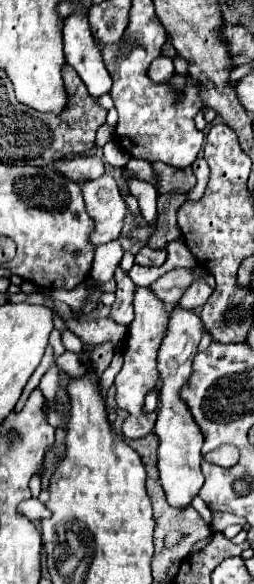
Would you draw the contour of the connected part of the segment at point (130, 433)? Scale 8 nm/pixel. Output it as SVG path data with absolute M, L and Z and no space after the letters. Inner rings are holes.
M136 286L134 294L134 320L126 330L126 348L124 348L124 366L120 374L116 376L116 402L118 408L128 412L128 418L122 426L124 436L128 438L140 438L152 432L156 414L142 414L144 398L148 392L156 388L156 352L160 348L160 340L164 338L164 324L168 322L168 312L164 310L164 302L148 288L148 286Z

